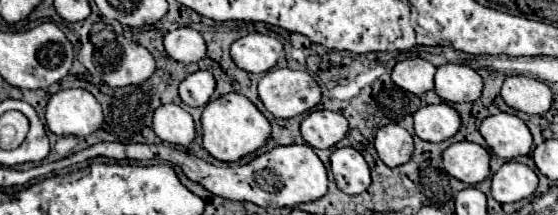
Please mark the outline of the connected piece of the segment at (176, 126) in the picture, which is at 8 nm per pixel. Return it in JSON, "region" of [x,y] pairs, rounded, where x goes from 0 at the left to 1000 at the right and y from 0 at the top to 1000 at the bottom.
{"region":[[[289,488],[274,535],[274,609],[296,665],[339,674],[349,647],[346,544],[321,488]]]}

